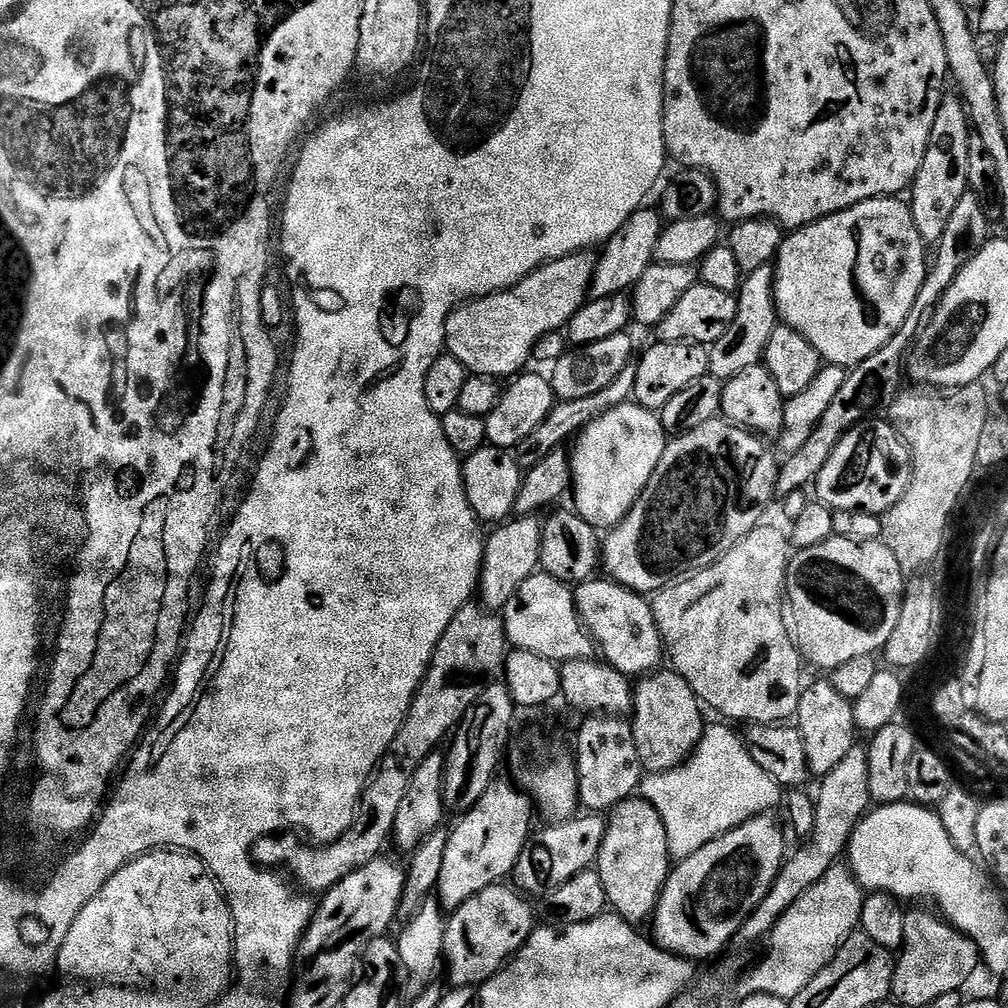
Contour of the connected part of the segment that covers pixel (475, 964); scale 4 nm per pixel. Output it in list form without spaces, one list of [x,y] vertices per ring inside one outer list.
[[[501,882],[474,894],[447,917],[442,960],[448,963],[452,988],[476,988],[512,959],[538,927],[538,912],[532,904],[515,887]]]

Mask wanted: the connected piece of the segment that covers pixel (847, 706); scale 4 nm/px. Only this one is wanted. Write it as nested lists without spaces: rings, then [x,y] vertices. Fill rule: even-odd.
[[[831,679],[816,680],[800,693],[798,710],[794,717],[795,727],[800,729],[802,746],[806,746],[806,762],[813,777],[822,778],[850,754],[857,743],[858,729],[854,722],[853,701],[846,699],[838,690],[834,690]]]

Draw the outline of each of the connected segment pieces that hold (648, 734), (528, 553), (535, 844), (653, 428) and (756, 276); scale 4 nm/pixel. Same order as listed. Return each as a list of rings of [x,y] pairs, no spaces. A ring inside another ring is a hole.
[[[657,670],[637,679],[630,696],[630,723],[638,758],[649,773],[678,767],[695,751],[704,736],[705,709],[694,690],[674,670]]]
[[[535,515],[509,519],[487,533],[478,581],[478,596],[481,596],[479,599],[485,609],[503,610],[506,602],[510,602],[510,598],[518,590],[518,586],[522,586],[526,578],[537,572],[540,568],[541,538],[542,524]]]
[[[580,814],[560,824],[549,823],[548,829],[540,833],[537,831],[522,850],[518,862],[512,867],[511,883],[525,897],[540,898],[569,882],[580,872],[591,869],[602,846],[605,823],[605,817],[600,814]]]
[[[635,402],[619,404],[606,414],[594,418],[575,437],[570,448],[570,496],[576,499],[574,511],[597,530],[611,530],[626,518],[628,511],[638,502],[650,474],[658,470],[666,443],[666,433],[657,413],[646,410]]]
[[[767,264],[747,273],[741,279],[740,290],[736,296],[734,322],[730,322],[726,334],[722,334],[722,338],[718,338],[718,342],[714,342],[708,348],[708,371],[721,382],[732,380],[738,374],[742,374],[742,370],[761,363],[764,357],[766,342],[770,342],[770,334],[774,334],[778,327],[776,303],[772,293],[773,275],[773,265]]]

